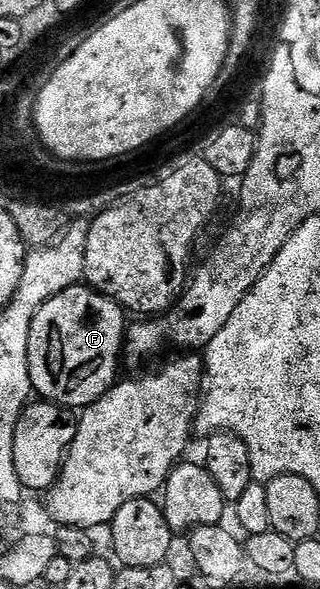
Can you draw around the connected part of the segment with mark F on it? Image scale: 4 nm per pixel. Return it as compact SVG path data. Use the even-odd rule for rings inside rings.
M78 284L59 292L35 316L27 344L29 375L34 391L54 406L84 408L118 381L117 360L123 356L126 311L116 302Z

